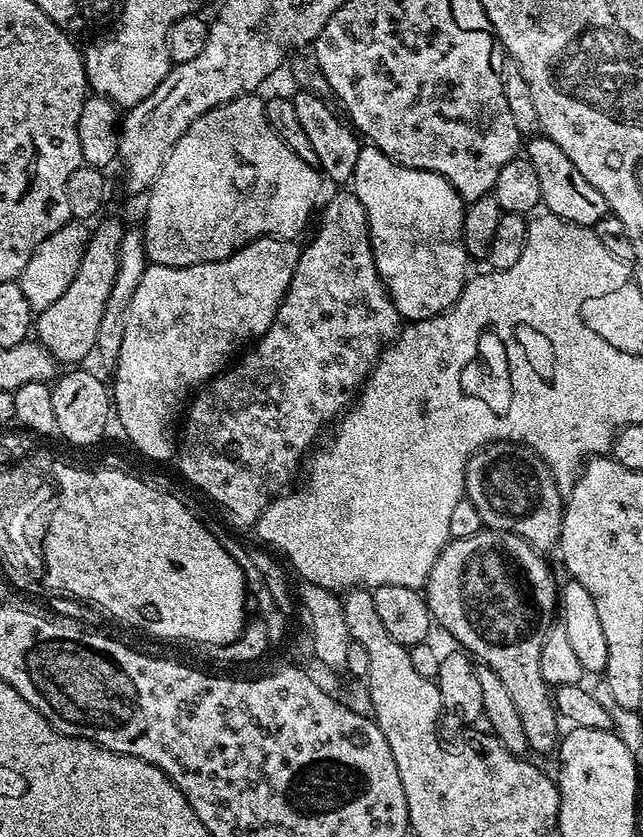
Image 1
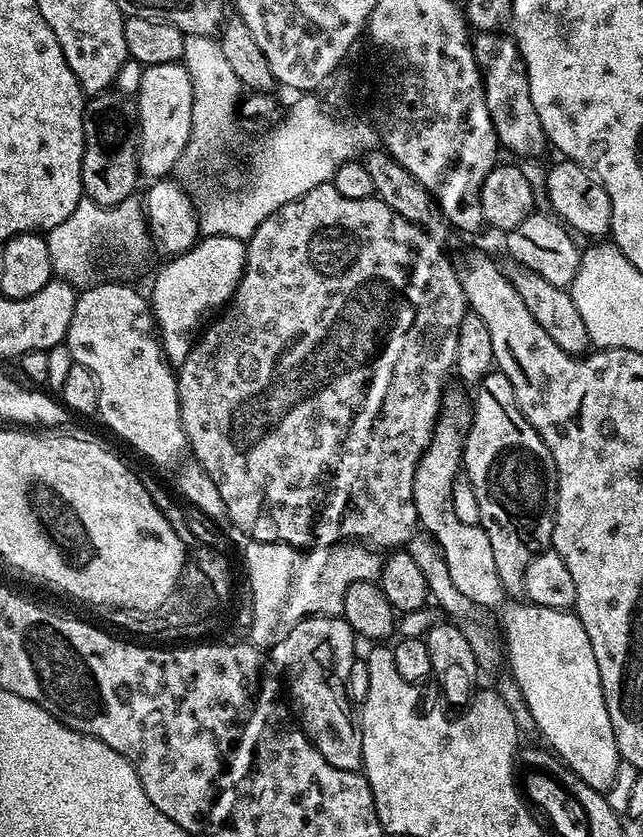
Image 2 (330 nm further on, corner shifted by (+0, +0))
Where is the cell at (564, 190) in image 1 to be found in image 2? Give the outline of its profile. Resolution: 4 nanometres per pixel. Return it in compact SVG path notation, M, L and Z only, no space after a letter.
M482 32L473 39L472 49L476 55L476 64L484 77L484 93L486 94L486 110L490 110L490 122L494 122L496 138L501 149L509 148L524 158L540 158L544 151L549 151L547 134L542 130L542 121L538 119L538 110L534 110L534 102L530 98L530 78L526 74L524 59L520 47L511 35L500 32Z

